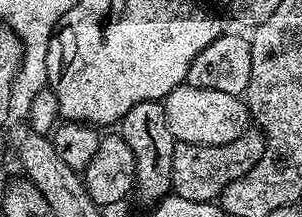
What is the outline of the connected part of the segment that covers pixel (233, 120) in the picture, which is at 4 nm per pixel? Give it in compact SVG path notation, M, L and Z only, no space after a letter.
M184 82L174 88L161 103L164 106L165 122L172 132L172 138L181 144L197 146L221 146L233 142L243 132L248 131L251 116L247 113L243 96L225 94L221 90L209 90L195 82Z

